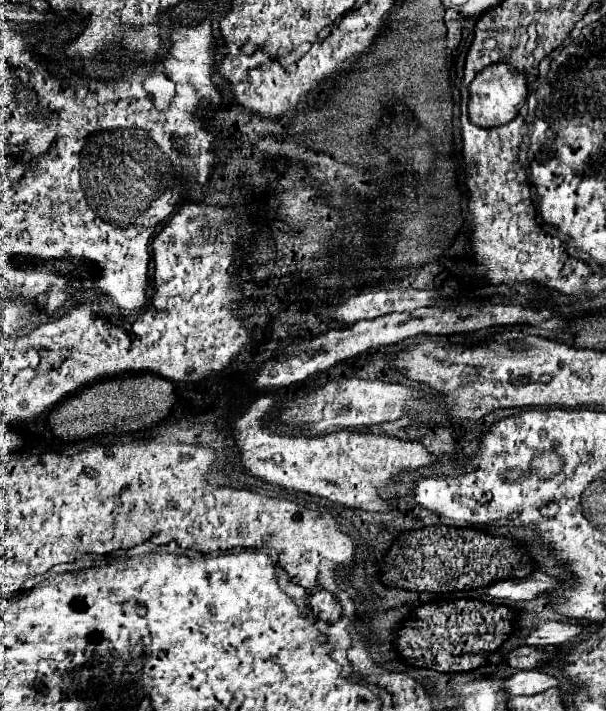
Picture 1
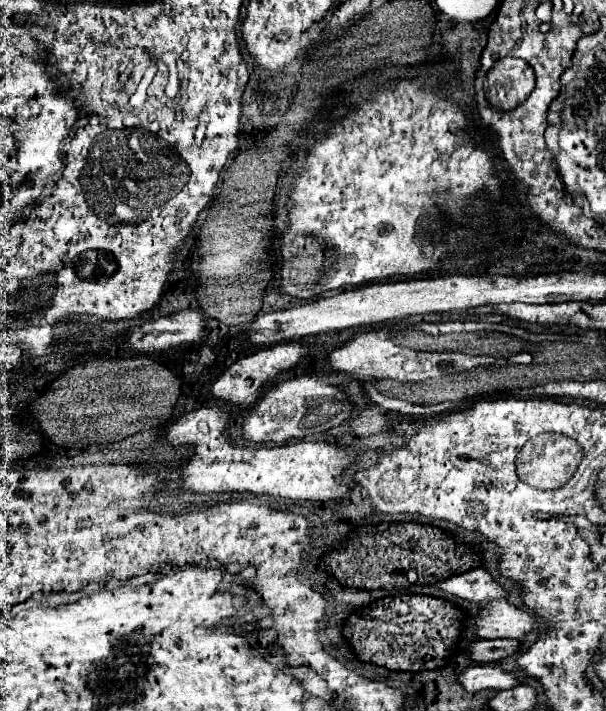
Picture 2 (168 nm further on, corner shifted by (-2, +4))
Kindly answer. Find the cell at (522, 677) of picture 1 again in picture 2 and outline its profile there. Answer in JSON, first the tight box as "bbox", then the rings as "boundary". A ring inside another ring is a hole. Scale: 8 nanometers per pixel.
{"bbox":[459,665,519,691],"boundary":[[[473,665],[467,667],[461,675],[459,675],[459,683],[469,691],[483,691],[483,689],[495,689],[495,691],[503,691],[503,689],[513,689],[519,683],[519,679],[515,677],[515,673],[503,671],[501,667],[495,665]]]}

